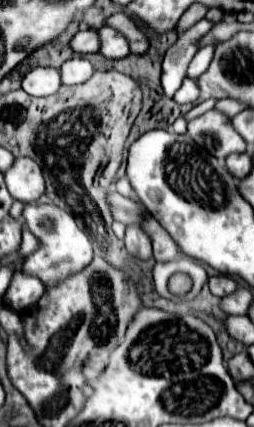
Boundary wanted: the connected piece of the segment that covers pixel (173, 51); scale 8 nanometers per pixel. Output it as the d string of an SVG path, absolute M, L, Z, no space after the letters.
M200 20L192 26L192 30L186 30L184 34L178 36L176 44L166 52L164 56L164 62L162 62L162 78L160 78L160 84L164 88L164 96L166 98L172 98L174 92L180 88L184 76L186 76L186 68L192 60L192 56L196 54L196 46L194 42L204 36L210 28L214 26L212 20Z

